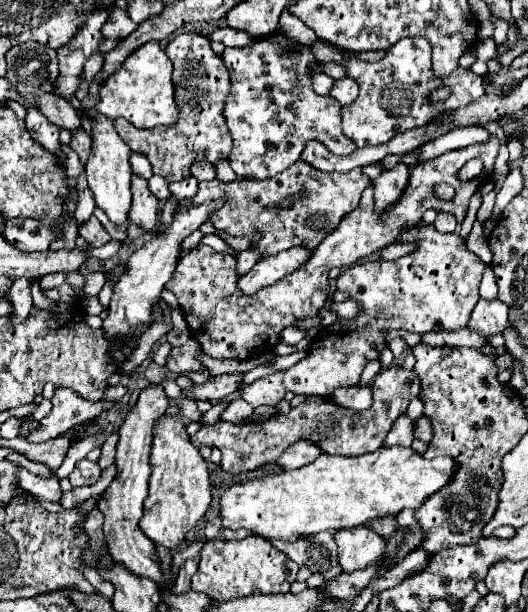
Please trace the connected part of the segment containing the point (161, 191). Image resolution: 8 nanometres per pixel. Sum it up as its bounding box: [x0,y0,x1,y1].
[149,176,171,200]

